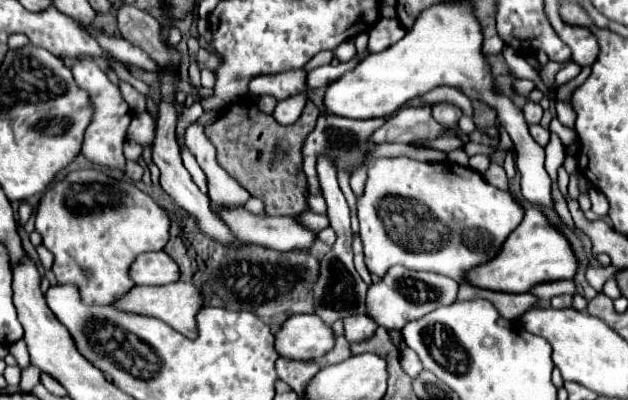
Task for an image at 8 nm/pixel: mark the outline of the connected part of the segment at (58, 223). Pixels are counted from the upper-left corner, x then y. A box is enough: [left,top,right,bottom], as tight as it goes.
[36,170,170,304]

